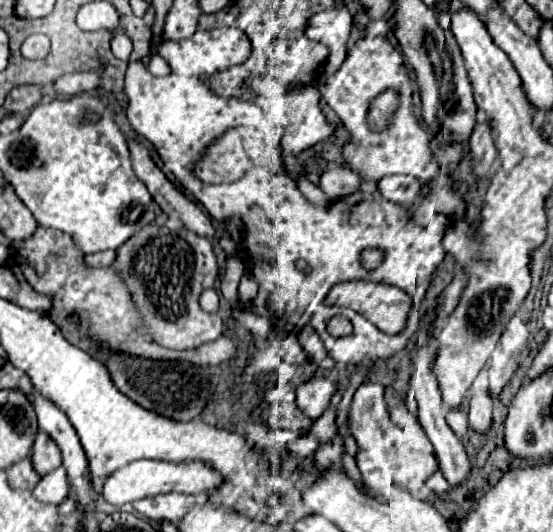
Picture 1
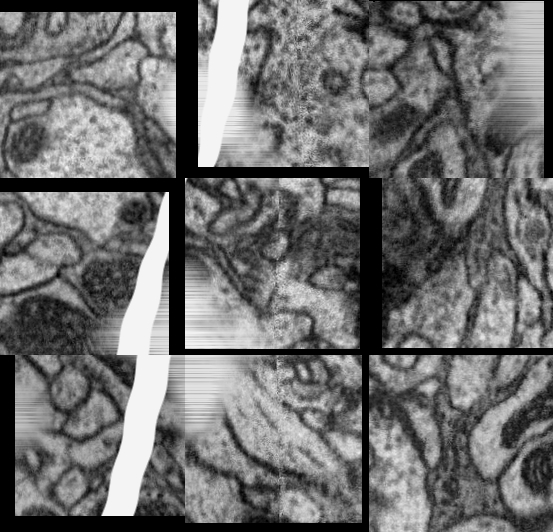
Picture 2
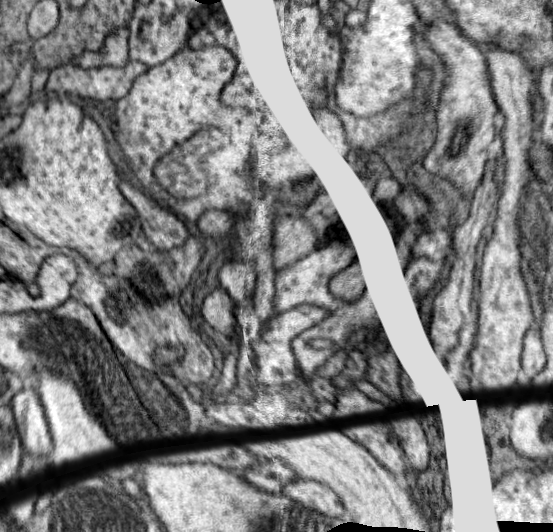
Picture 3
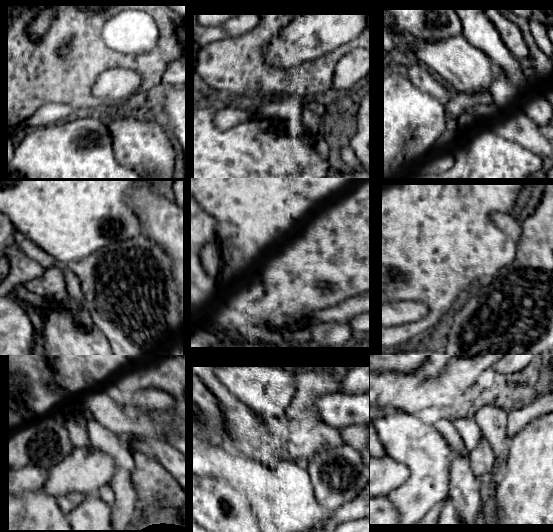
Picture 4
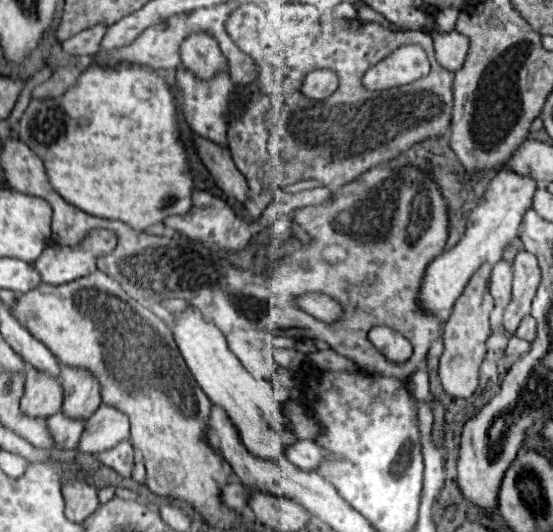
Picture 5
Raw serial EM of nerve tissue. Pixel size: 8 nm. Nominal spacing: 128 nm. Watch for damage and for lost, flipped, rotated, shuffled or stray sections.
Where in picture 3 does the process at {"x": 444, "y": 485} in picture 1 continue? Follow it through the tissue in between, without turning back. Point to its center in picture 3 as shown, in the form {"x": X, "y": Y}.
{"x": 415, "y": 442}

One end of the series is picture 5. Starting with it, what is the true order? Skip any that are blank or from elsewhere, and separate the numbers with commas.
5, 2, 3, 1, 4

